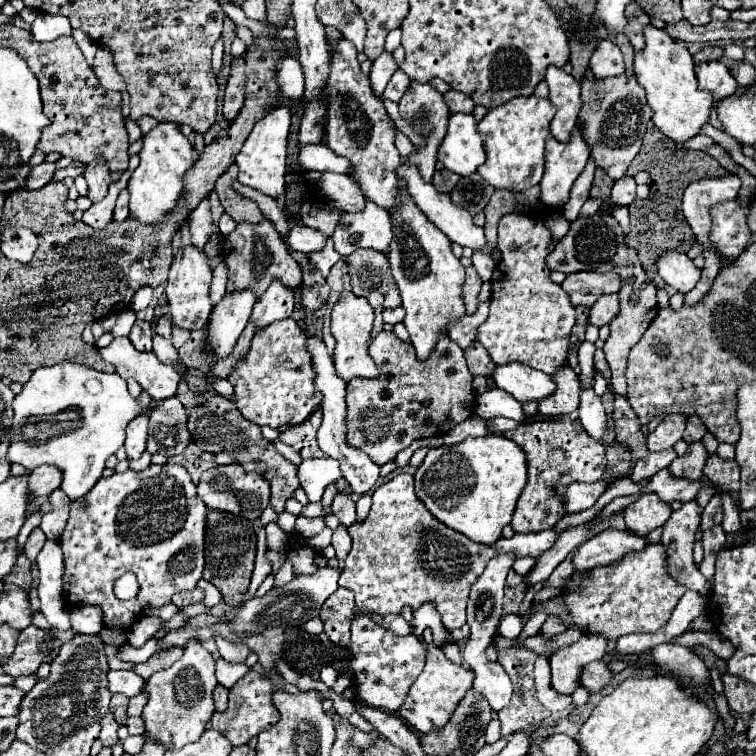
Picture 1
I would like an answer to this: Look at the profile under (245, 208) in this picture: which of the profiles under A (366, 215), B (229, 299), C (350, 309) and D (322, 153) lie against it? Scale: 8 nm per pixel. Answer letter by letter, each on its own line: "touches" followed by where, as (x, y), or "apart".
A: apart
B: apart
C: apart
D: apart

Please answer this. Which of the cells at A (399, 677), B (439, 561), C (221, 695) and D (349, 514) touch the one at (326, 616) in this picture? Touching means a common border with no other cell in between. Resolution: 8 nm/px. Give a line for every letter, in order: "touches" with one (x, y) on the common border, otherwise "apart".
A: touches (350, 630)
B: touches (354, 596)
C: apart
D: apart

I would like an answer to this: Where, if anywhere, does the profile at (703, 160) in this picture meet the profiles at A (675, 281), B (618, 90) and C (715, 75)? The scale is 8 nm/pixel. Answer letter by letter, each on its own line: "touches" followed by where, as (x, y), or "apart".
A: touches (660, 257)
B: touches (640, 145)
C: apart

